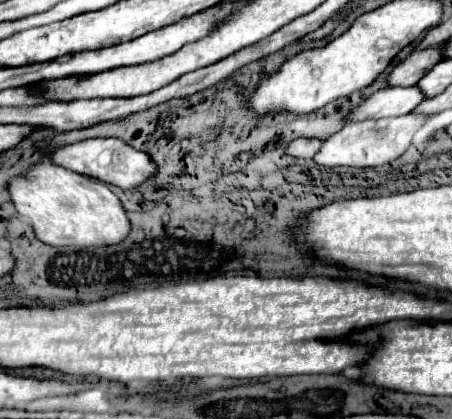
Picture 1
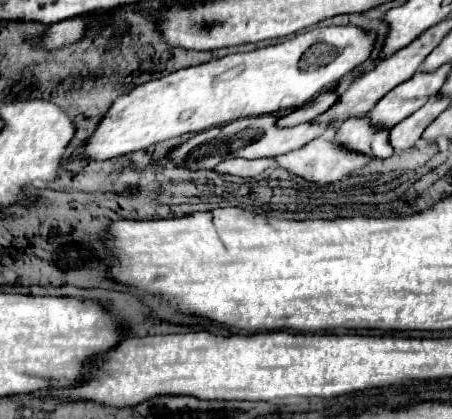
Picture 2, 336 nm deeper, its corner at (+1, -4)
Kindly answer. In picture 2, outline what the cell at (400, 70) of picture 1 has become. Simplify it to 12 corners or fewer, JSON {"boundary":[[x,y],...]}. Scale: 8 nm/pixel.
{"boundary":[[321,92],[301,108],[277,118],[277,126],[311,122],[339,96]]}

